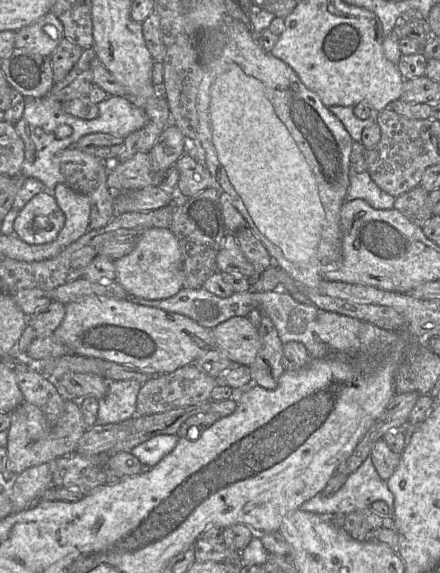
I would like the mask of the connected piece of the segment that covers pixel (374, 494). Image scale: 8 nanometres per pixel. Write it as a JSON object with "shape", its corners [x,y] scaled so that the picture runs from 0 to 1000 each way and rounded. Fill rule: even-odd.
{"shape":[[[841,794],[825,805],[814,818],[791,829],[784,843],[761,860],[739,866],[725,860],[707,871],[691,876],[680,888],[723,897],[730,901],[759,901],[766,897],[793,897],[809,890],[843,885],[852,874],[868,873],[877,876],[886,899],[893,902],[895,869],[882,853],[877,839],[868,838],[859,829]]]}

